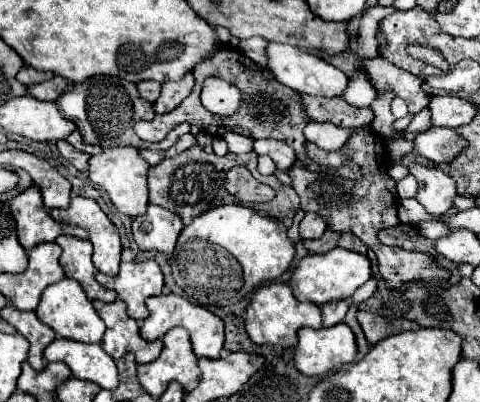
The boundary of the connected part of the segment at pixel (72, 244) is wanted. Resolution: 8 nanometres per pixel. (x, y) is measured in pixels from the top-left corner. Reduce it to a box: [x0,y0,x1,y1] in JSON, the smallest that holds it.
[56,235,116,303]

